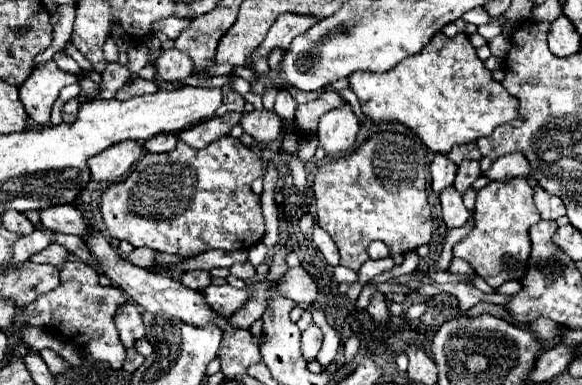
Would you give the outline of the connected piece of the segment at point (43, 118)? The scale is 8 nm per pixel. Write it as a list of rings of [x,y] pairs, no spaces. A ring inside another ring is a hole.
[[[55,61],[35,67],[31,77],[27,77],[27,81],[19,87],[21,103],[25,105],[27,115],[39,125],[49,125],[51,107],[59,97],[59,91],[71,83],[77,83],[77,77],[63,73]]]

